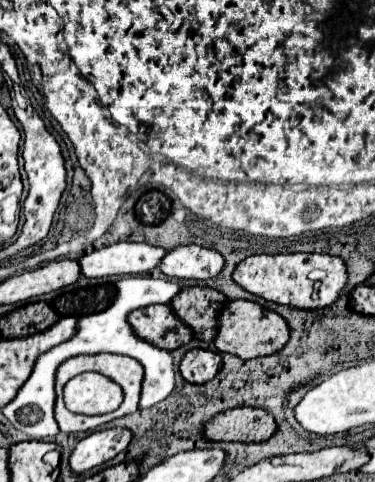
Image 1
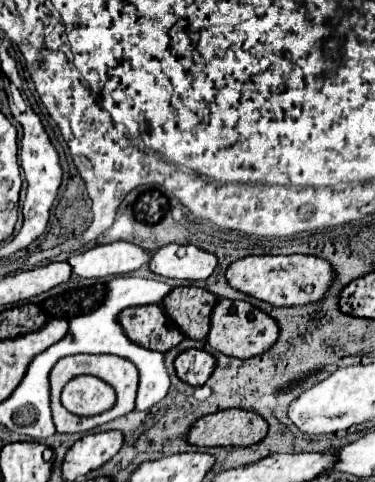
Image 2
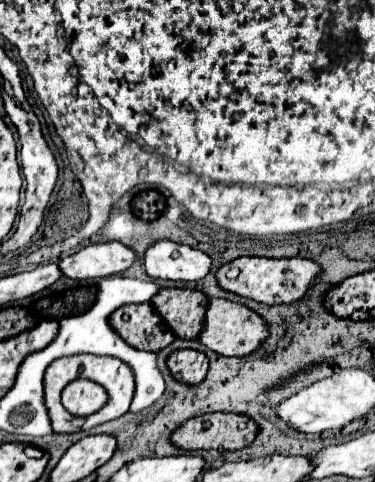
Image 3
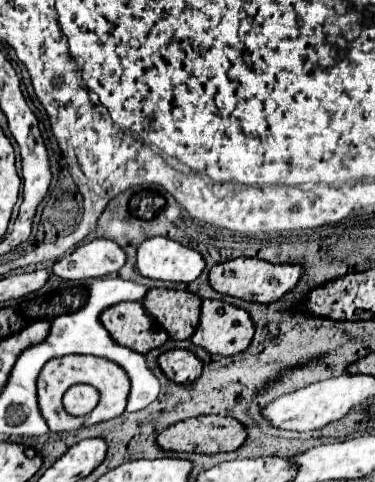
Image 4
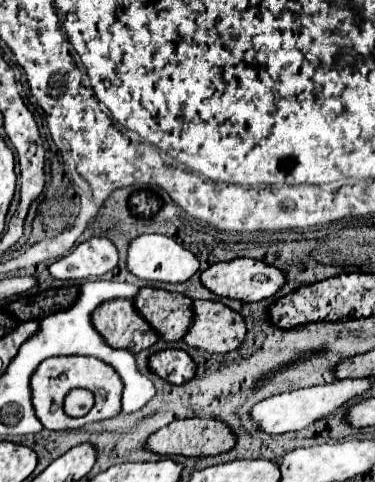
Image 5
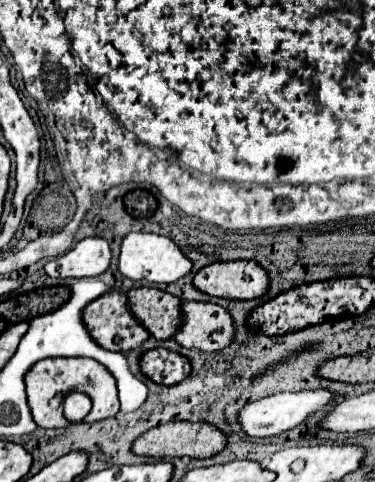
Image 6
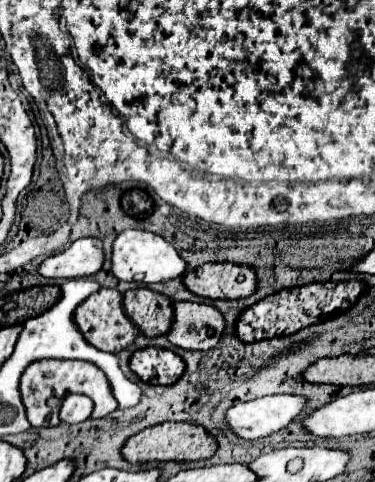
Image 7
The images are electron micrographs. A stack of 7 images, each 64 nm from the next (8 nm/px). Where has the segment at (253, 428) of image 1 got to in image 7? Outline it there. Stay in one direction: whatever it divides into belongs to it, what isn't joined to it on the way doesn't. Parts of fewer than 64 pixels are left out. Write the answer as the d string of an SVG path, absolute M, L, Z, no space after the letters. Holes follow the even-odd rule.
M162 422L150 428L144 428L130 436L122 446L122 458L130 464L142 462L192 462L192 460L206 460L216 452L216 440L196 424L188 422Z

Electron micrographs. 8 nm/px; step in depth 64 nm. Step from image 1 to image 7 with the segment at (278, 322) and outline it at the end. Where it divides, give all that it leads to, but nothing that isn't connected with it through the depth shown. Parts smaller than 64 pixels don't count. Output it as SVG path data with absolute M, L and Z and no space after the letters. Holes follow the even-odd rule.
M172 302L174 322L166 338L184 350L208 350L220 342L224 330L222 314L196 302Z

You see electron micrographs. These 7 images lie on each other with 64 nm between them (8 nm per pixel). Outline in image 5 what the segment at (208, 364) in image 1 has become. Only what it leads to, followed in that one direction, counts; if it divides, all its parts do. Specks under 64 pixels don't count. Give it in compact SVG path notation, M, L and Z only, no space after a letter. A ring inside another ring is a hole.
M168 348L162 352L154 352L148 358L148 368L162 380L170 384L184 384L192 380L196 372L194 360L184 352L176 348Z

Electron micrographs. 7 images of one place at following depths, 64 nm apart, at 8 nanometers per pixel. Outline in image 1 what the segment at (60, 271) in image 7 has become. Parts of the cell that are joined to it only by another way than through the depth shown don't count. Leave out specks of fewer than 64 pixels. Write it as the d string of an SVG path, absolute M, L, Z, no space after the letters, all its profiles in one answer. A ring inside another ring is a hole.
M116 242L80 256L78 266L86 278L126 276L150 272L160 262L160 256L164 256L164 248L138 242Z

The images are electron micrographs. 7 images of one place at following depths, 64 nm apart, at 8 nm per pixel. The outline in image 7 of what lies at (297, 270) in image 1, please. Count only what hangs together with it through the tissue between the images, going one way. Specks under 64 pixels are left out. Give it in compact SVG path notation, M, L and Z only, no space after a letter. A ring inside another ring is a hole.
M230 262L204 264L182 274L184 286L204 298L246 298L256 286L256 276L248 266Z

